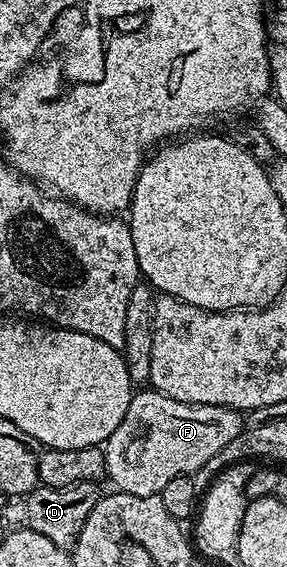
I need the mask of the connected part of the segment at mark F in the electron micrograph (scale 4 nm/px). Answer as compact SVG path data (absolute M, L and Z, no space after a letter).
M148 387L143 391L133 392L130 407L126 407L126 415L122 415L122 423L114 427L102 448L104 451L104 471L107 480L112 480L117 490L130 495L145 497L159 495L162 487L170 483L170 479L187 477L198 472L204 463L209 462L214 455L230 443L228 437L234 439L232 433L238 435L245 428L246 421L235 409L227 409L224 405L191 405L178 399L170 399L166 395Z

